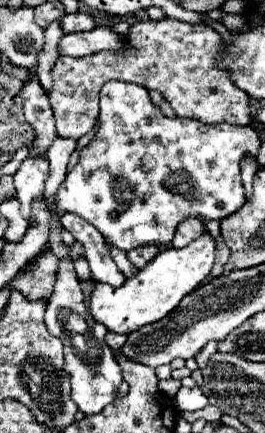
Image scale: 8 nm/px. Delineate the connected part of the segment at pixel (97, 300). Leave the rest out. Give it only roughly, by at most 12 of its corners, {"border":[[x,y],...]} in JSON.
{"border":[[215,241],[163,249],[113,289],[93,283],[91,315],[129,335],[159,321],[211,273]]}

